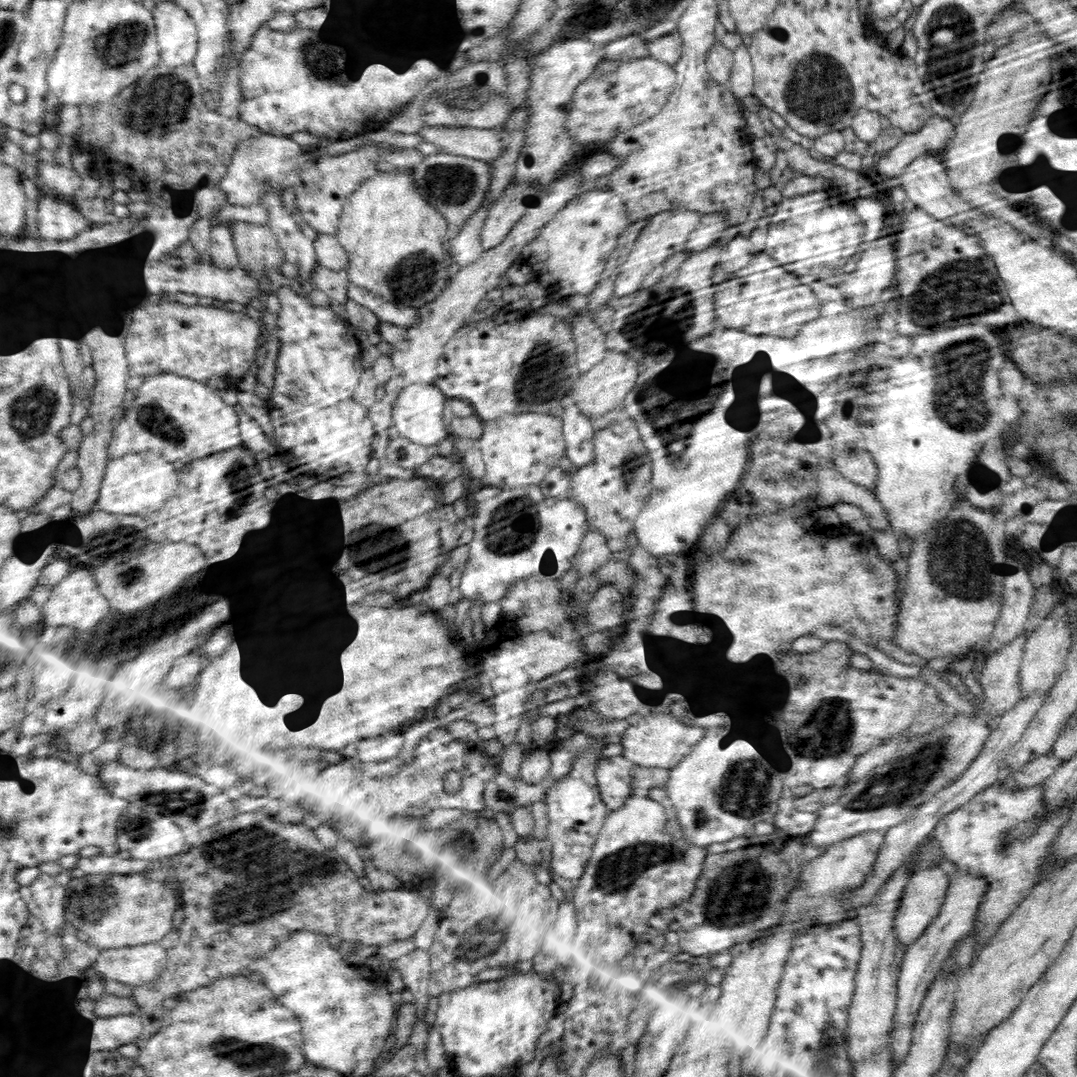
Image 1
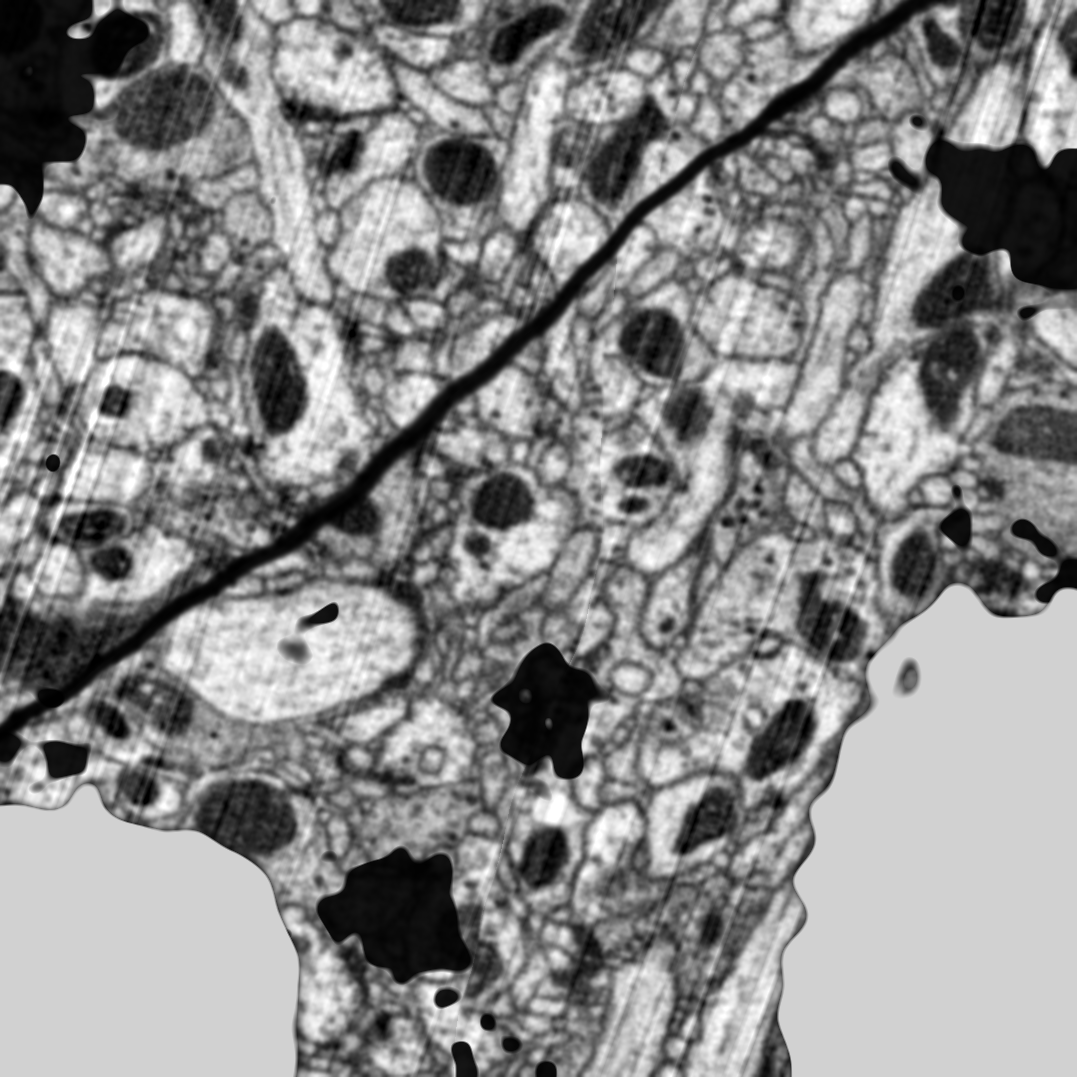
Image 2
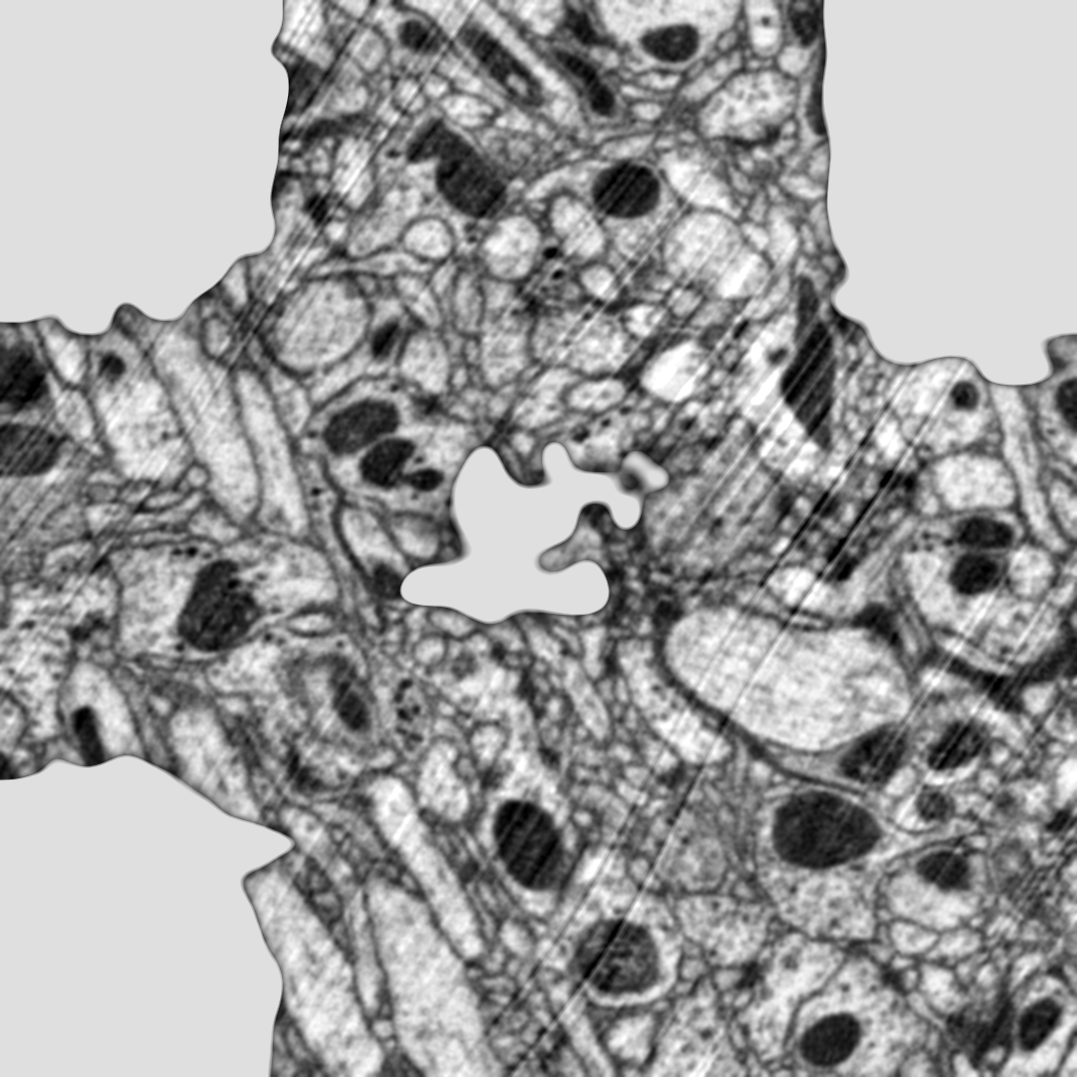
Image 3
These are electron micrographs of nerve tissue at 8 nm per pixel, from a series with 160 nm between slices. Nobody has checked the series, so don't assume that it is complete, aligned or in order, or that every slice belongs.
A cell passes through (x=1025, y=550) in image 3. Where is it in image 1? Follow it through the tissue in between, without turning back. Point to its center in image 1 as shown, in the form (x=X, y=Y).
(x=74, y=602)

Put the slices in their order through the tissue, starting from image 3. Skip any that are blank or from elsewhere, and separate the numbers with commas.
3, 2, 1

